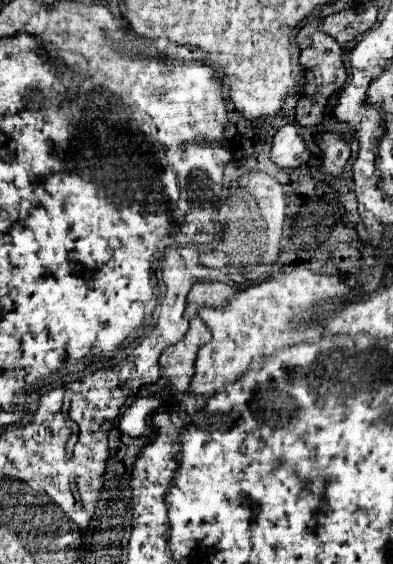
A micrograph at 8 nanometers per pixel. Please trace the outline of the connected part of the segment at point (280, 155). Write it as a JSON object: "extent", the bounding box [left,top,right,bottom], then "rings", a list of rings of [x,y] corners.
{"extent":[271,124,311,168],"rings":[[[293,124],[281,126],[273,138],[271,148],[271,160],[279,166],[297,168],[305,164],[311,158],[311,152],[305,144],[305,140],[297,134],[297,128]]]}

